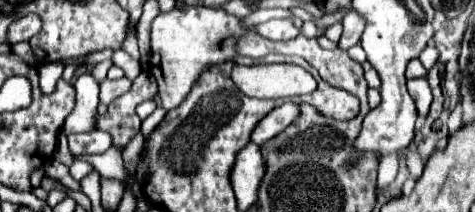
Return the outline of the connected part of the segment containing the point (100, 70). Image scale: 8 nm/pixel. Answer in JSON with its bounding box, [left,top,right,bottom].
[91,59,113,84]

